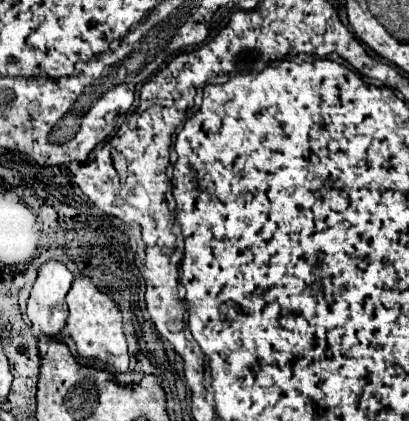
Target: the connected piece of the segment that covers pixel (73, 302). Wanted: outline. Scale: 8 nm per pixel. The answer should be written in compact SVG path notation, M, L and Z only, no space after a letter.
M76 278L68 296L66 296L70 316L68 316L68 332L76 342L76 350L82 358L94 360L112 372L128 372L128 346L122 332L122 314L118 306L102 294L88 278Z

